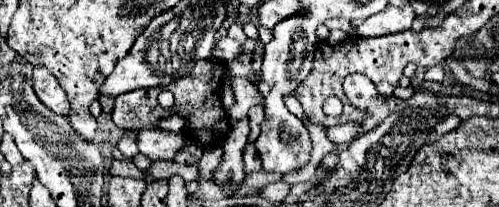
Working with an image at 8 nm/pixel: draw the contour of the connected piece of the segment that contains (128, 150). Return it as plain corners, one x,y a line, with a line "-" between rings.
137,130
123,134
123,146
119,146
119,150
123,152
125,160
131,160
139,152
137,150

